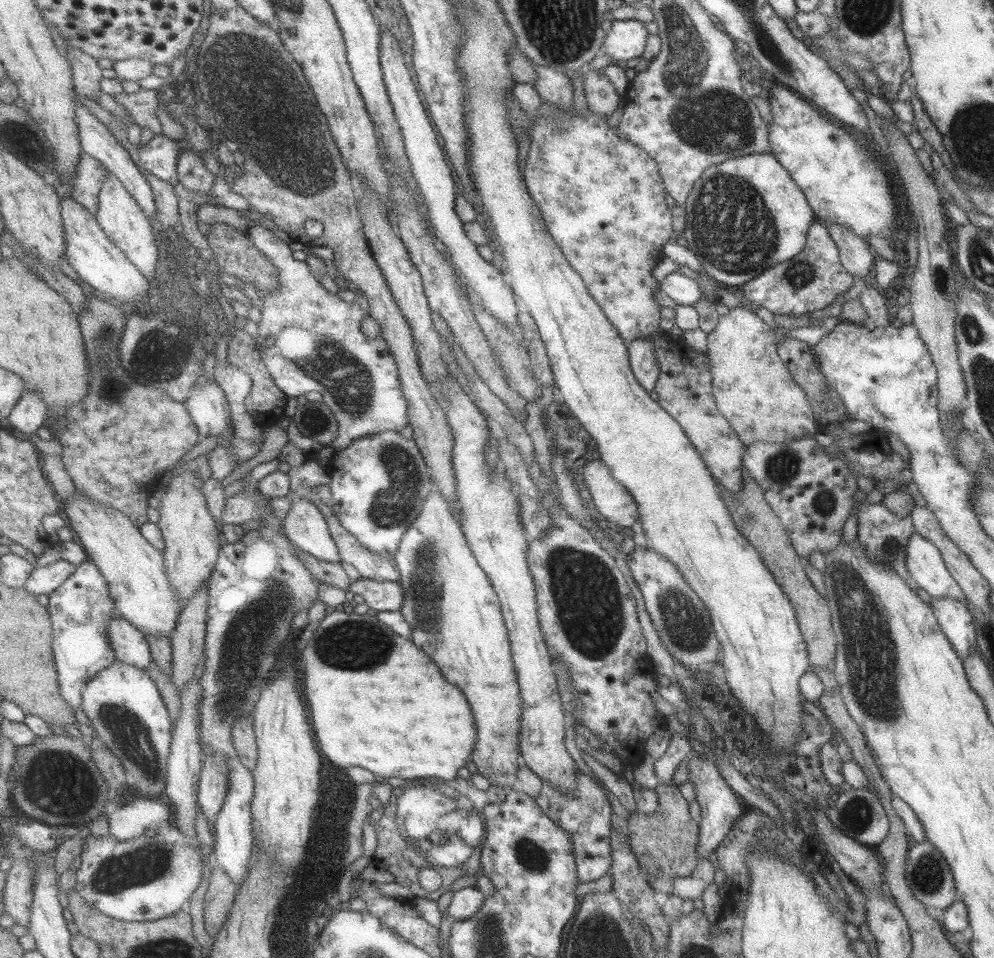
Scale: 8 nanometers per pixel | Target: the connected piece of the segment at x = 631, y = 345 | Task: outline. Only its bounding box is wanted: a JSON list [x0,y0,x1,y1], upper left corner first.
[627,338,659,393]

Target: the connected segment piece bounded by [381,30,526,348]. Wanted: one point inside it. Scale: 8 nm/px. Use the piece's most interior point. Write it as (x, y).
(435, 178)

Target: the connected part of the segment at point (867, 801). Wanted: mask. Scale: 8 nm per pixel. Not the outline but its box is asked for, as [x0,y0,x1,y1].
[822,788,888,845]

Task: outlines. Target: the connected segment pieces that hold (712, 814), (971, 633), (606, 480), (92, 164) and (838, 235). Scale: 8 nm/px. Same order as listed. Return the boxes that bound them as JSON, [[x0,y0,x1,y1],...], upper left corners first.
[[683,752,747,859],[930,599,977,659],[584,460,640,528],[71,154,108,217],[826,223,874,280]]

